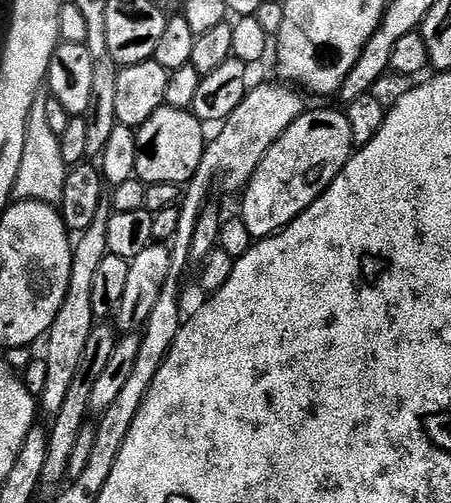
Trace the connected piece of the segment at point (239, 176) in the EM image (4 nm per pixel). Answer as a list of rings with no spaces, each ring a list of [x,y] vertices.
[[[284,82],[276,84],[260,84],[249,87],[242,98],[238,110],[230,114],[227,120],[219,125],[220,133],[207,141],[202,160],[198,170],[188,181],[182,192],[182,199],[178,207],[178,226],[175,227],[173,236],[166,243],[170,254],[170,270],[166,273],[166,282],[162,282],[162,290],[158,294],[158,302],[154,302],[154,310],[150,310],[148,320],[144,323],[141,335],[141,348],[146,348],[158,334],[168,334],[166,338],[166,351],[180,333],[182,315],[180,316],[180,283],[184,280],[184,267],[190,264],[190,246],[194,242],[194,226],[200,217],[200,211],[209,203],[212,187],[221,184],[226,191],[232,192],[243,189],[254,174],[254,170],[262,162],[270,146],[282,133],[293,124],[296,119],[306,111],[306,104],[299,96],[295,87]]]

